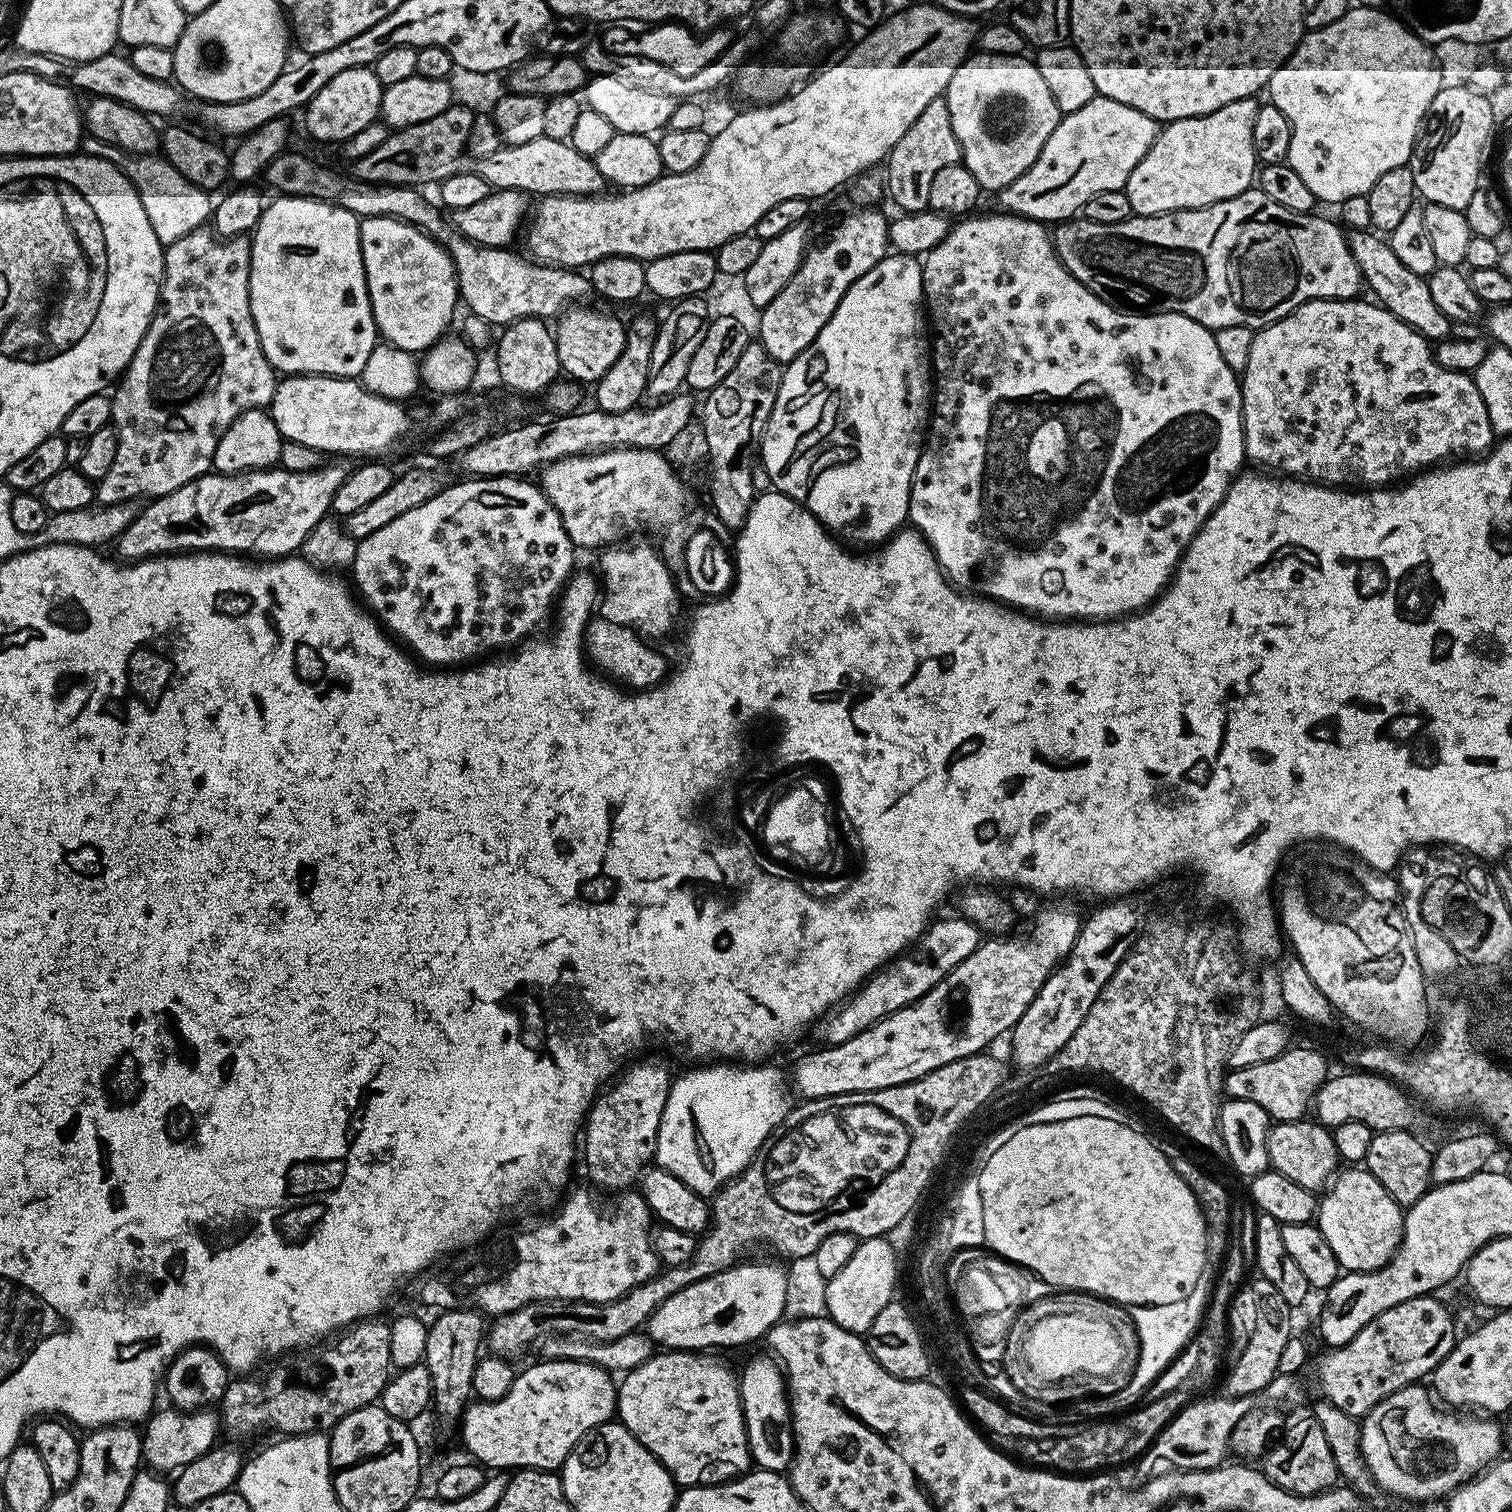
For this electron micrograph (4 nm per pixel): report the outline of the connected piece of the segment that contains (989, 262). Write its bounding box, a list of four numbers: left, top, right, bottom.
[907,210,1246,622]

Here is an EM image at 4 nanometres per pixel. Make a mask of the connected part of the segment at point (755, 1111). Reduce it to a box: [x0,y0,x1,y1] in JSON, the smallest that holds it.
[655,1062,790,1198]

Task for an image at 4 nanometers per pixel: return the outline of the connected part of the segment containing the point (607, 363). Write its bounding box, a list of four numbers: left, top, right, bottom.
[554,306,628,386]

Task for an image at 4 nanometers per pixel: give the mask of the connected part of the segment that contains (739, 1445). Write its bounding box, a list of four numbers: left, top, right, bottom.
[616,1350,753,1488]

